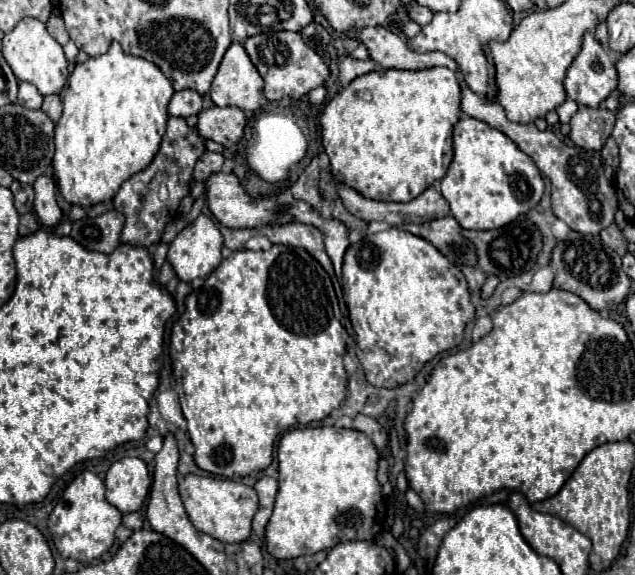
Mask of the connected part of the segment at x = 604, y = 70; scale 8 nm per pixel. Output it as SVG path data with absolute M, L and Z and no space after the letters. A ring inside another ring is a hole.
M584 36L580 54L566 72L566 94L580 106L598 108L618 86L618 74L612 56L592 36Z

